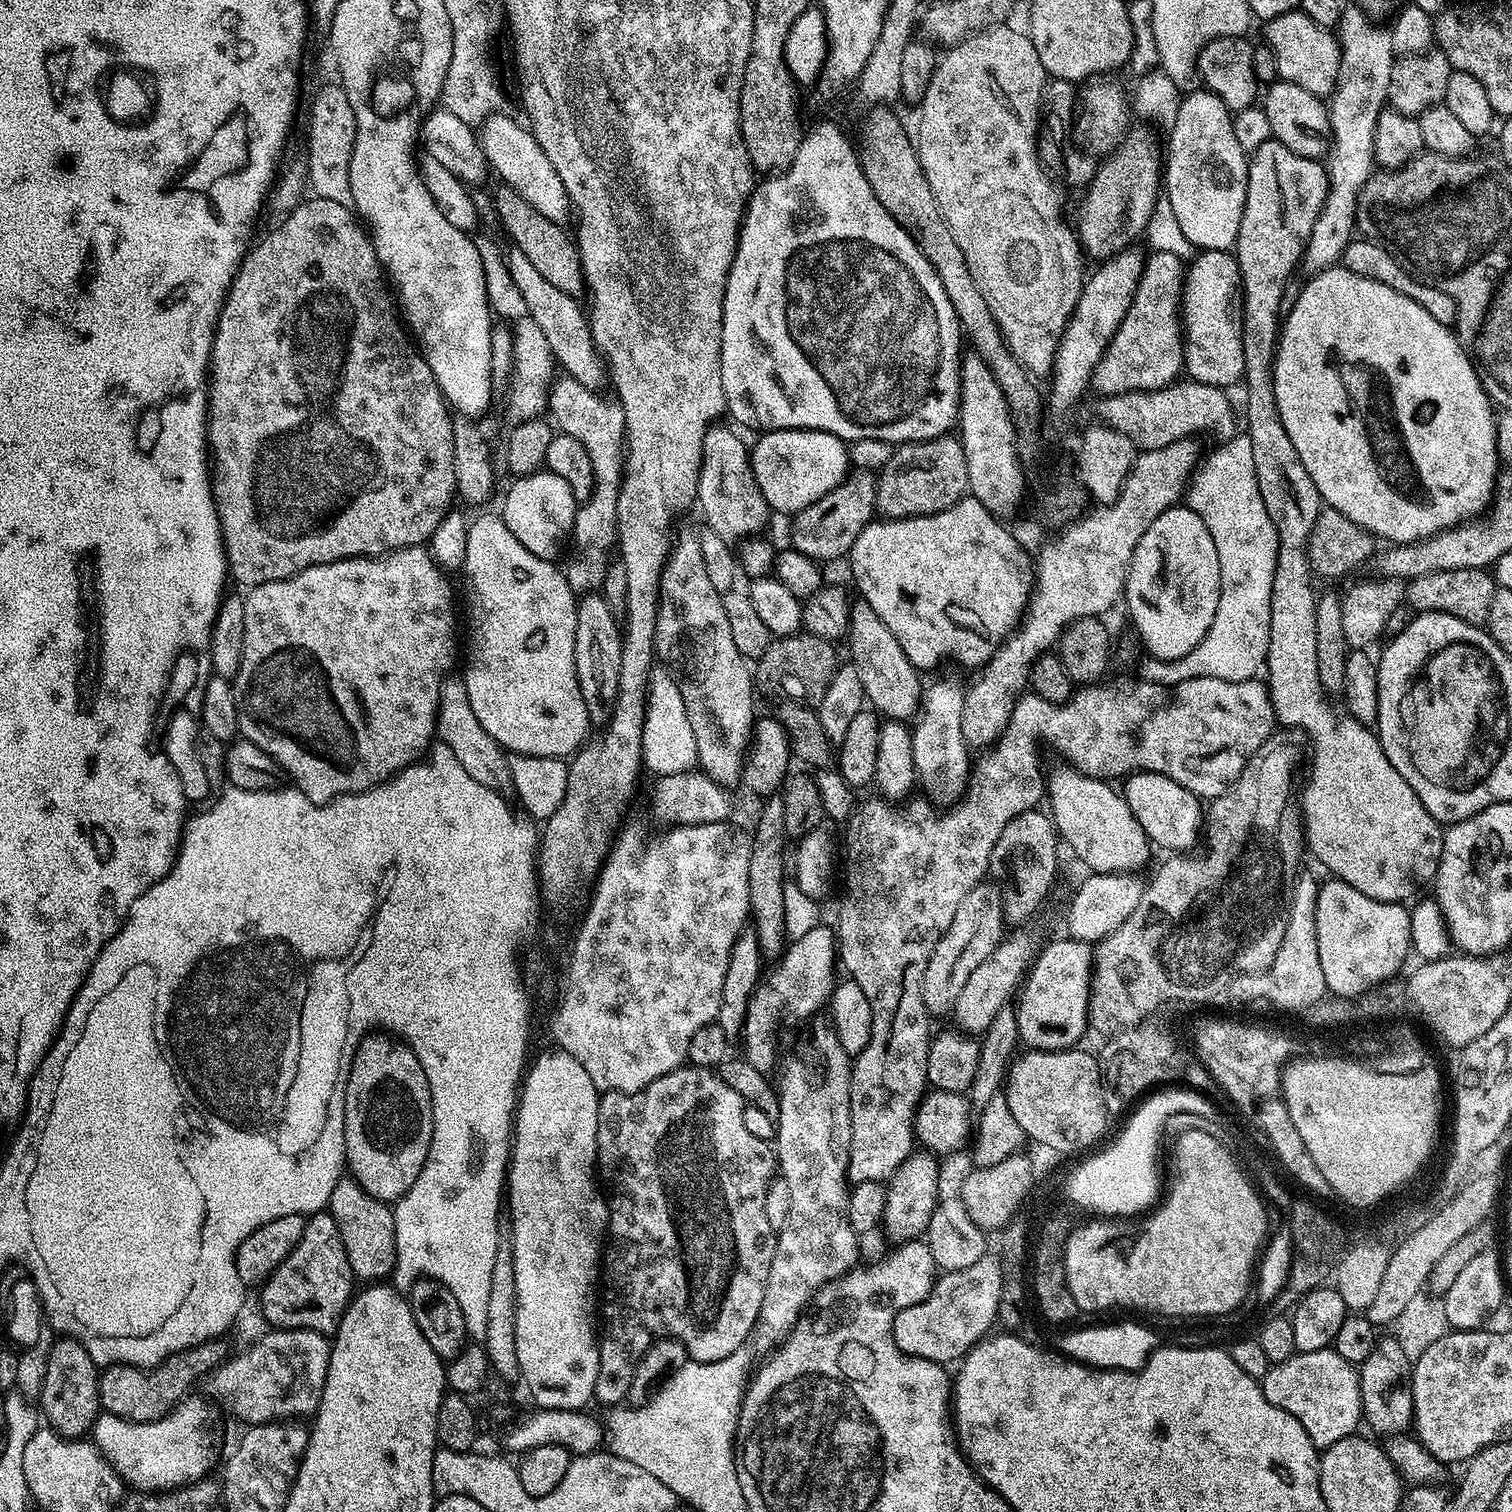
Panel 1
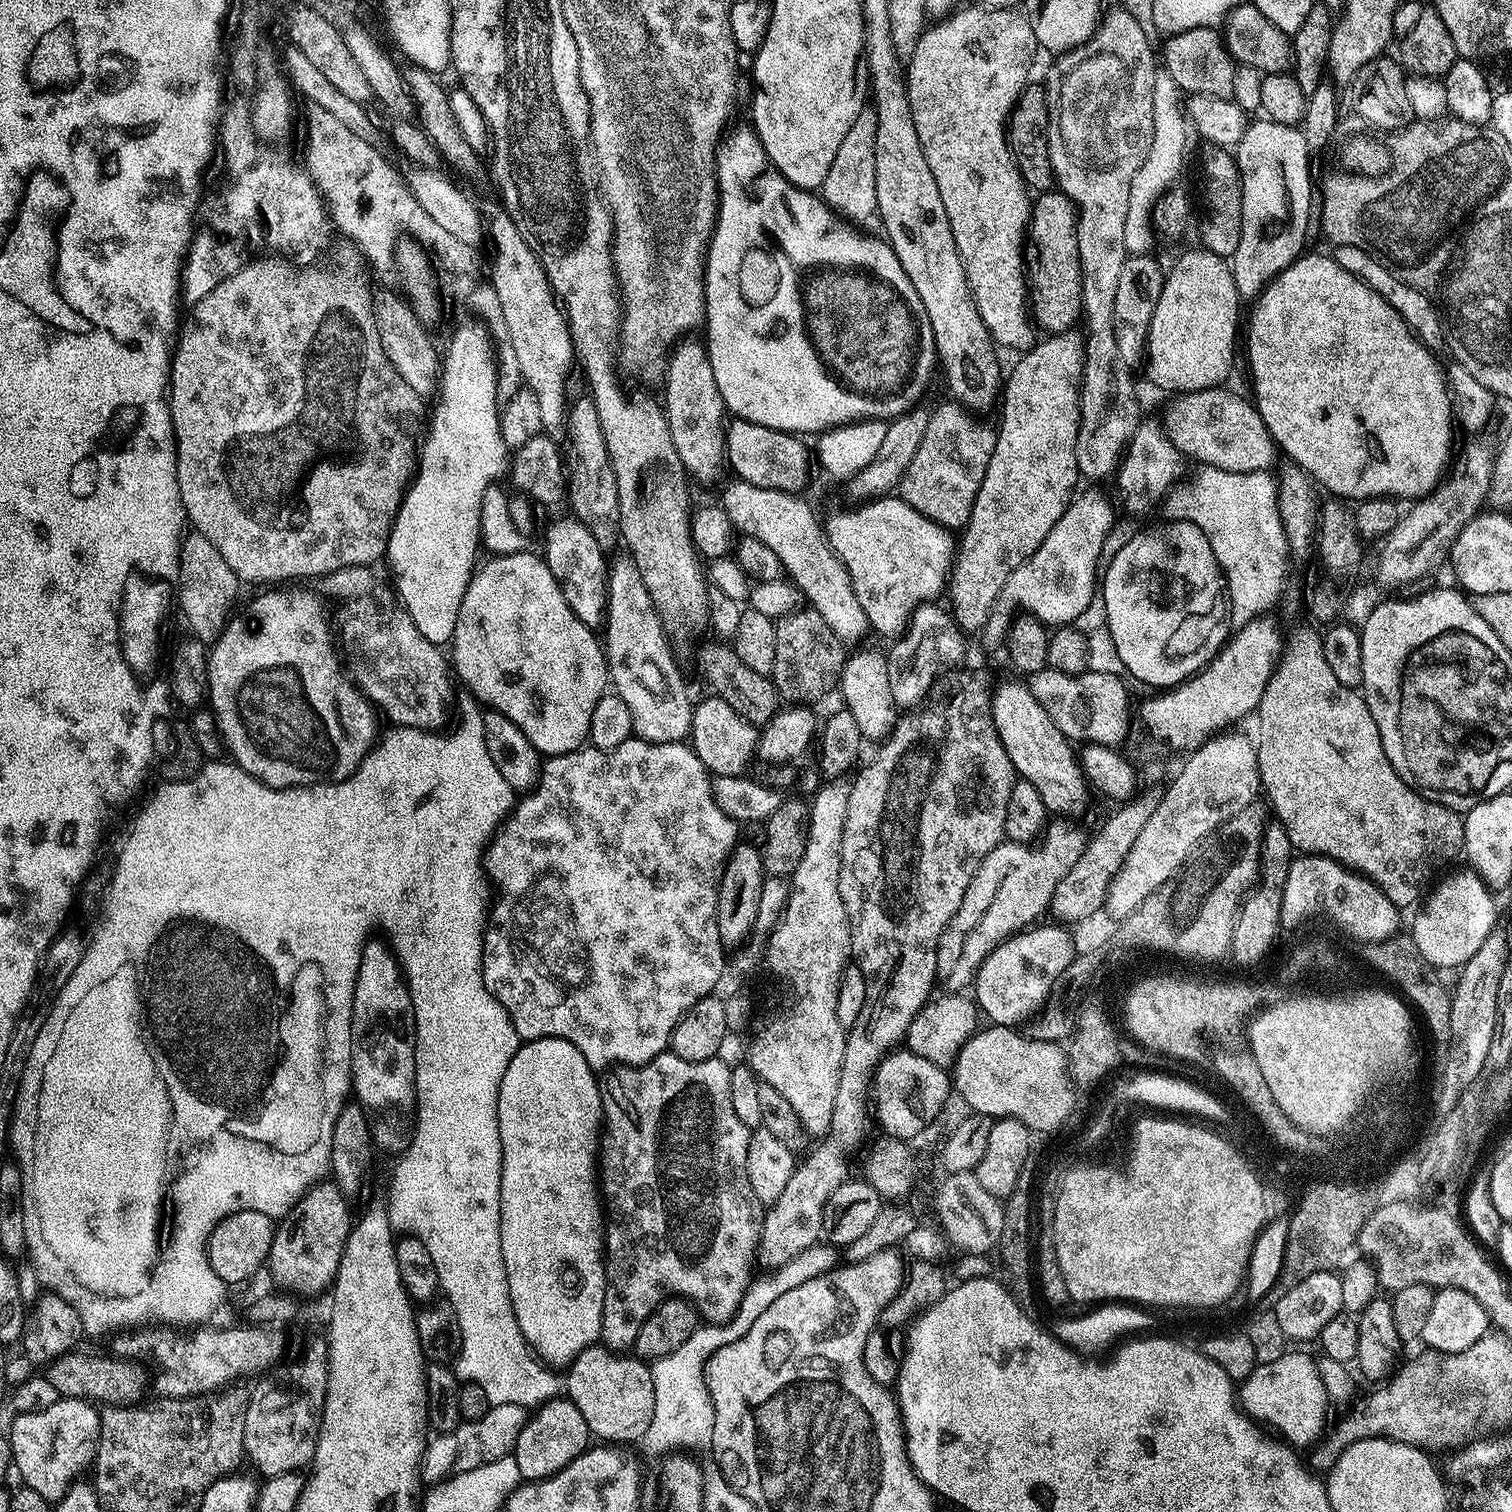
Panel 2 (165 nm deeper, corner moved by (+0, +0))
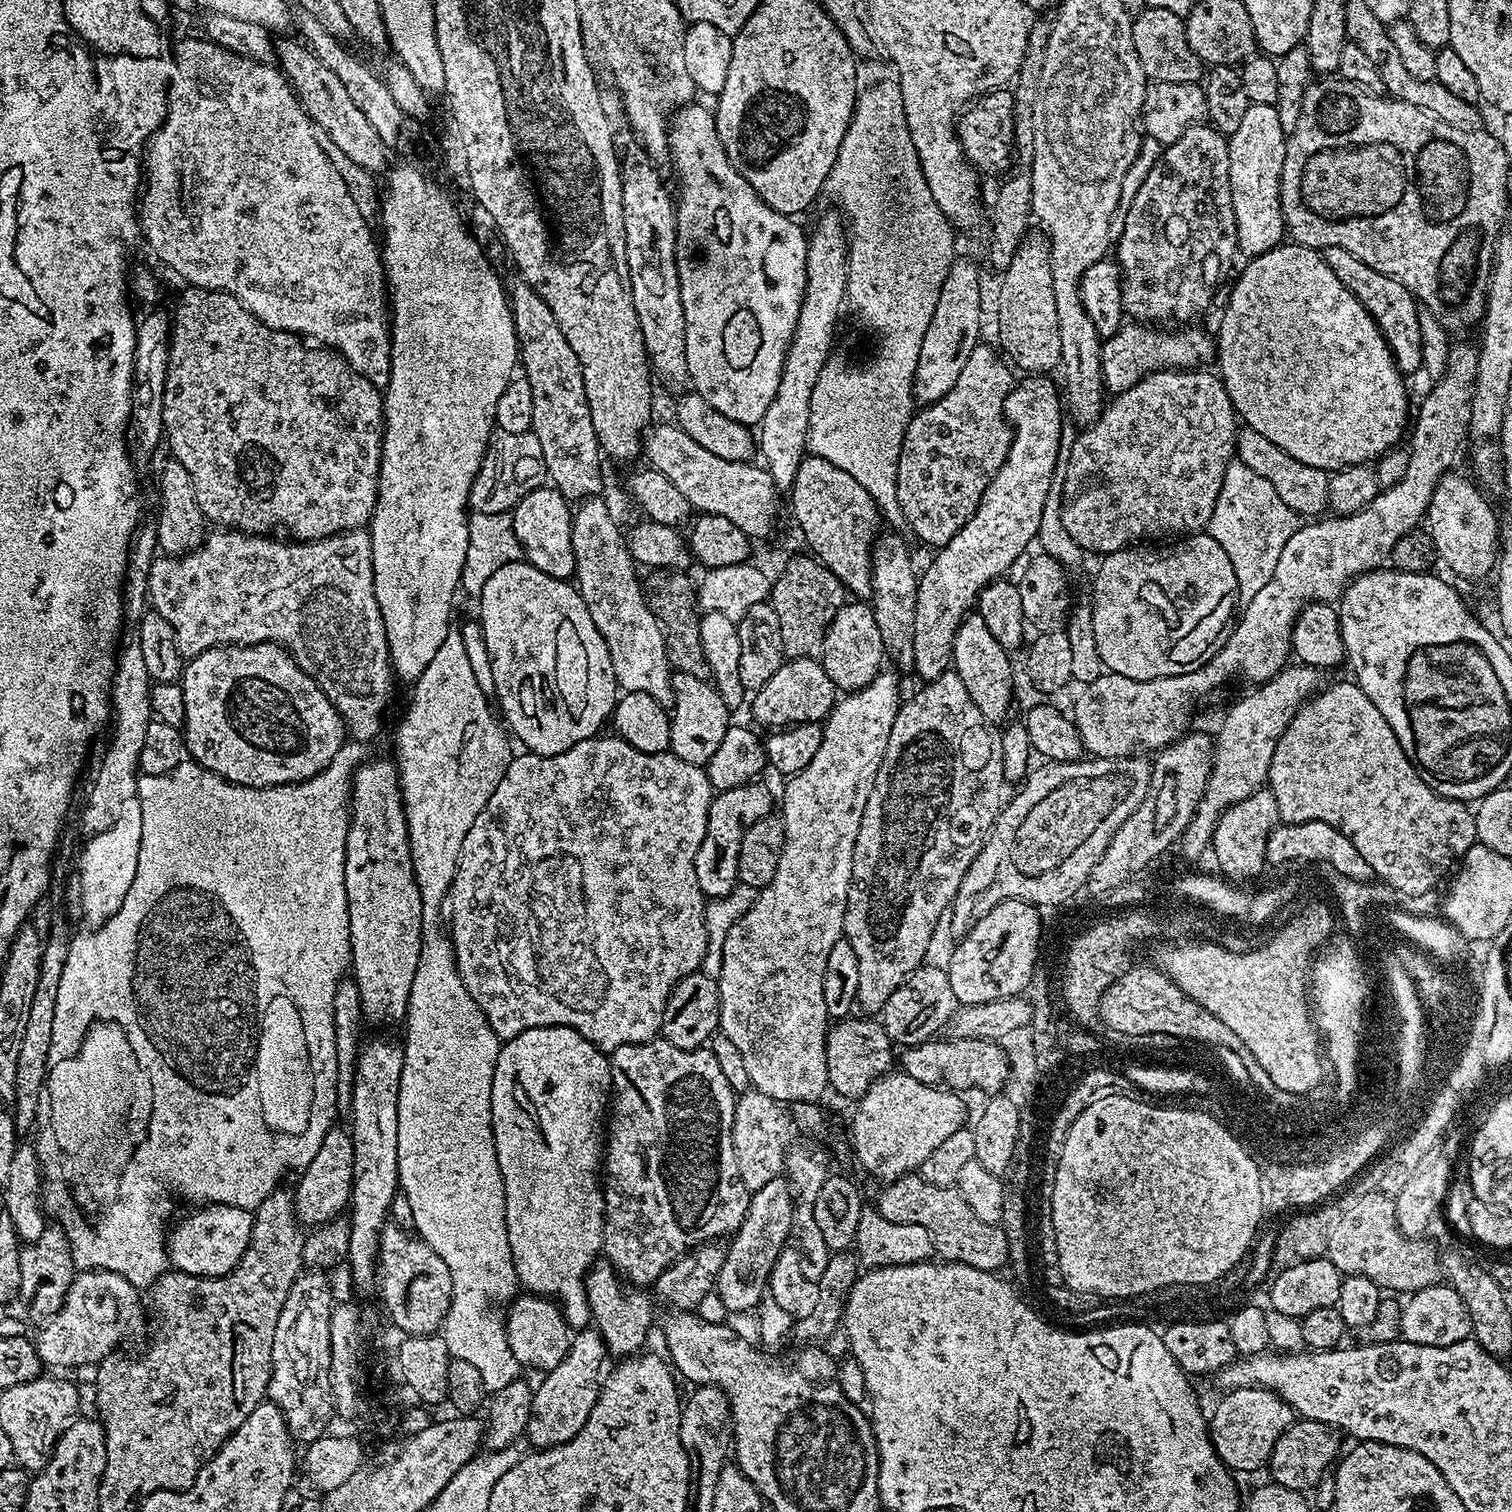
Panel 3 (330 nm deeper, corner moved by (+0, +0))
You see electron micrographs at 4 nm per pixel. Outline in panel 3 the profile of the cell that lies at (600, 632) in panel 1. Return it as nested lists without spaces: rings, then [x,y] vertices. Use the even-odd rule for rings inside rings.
[[[541,486],[526,494],[512,509],[512,529],[523,559],[556,580],[573,579],[576,563],[572,549],[572,517],[569,501],[554,486]]]

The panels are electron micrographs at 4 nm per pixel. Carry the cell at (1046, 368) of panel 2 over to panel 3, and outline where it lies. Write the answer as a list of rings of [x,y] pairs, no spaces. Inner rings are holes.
[[[1032,374],[1024,381],[1017,383],[1012,389],[1012,393],[1006,398],[1004,403],[1004,415],[1008,417],[1008,423],[1012,425],[1012,441],[1010,442],[1010,450],[1006,454],[1006,462],[1002,462],[1002,466],[998,470],[998,474],[994,474],[994,478],[990,482],[990,486],[986,486],[986,490],[982,494],[982,498],[978,502],[978,506],[974,510],[974,514],[964,525],[962,530],[958,530],[958,534],[954,534],[954,538],[950,538],[950,542],[946,542],[939,549],[940,552],[932,560],[932,565],[923,573],[919,573],[916,582],[916,605],[914,606],[914,630],[912,631],[912,663],[911,667],[916,668],[916,672],[921,676],[921,681],[927,682],[930,680],[937,680],[942,673],[949,671],[950,659],[952,656],[952,639],[956,637],[956,629],[960,627],[961,622],[965,616],[969,615],[975,609],[976,600],[980,597],[980,592],[992,580],[1001,579],[1005,575],[1004,572],[1024,551],[1028,548],[1028,543],[1037,539],[1037,532],[1039,530],[1039,523],[1042,522],[1043,504],[1046,502],[1047,492],[1054,487],[1052,475],[1056,472],[1056,459],[1061,459],[1062,448],[1060,452],[1060,430],[1062,428],[1063,416],[1060,414],[1060,404],[1062,408],[1062,396],[1056,393],[1054,385],[1048,381],[1049,377],[1044,374]]]

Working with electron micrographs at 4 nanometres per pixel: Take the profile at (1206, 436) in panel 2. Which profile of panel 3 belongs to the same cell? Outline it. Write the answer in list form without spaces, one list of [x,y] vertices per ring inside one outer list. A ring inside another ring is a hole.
[[[1247,426],[1241,427],[1236,433],[1235,455],[1245,464],[1254,470],[1254,474],[1259,474],[1261,478],[1266,478],[1274,490],[1278,490],[1278,498],[1290,506],[1290,510],[1296,512],[1300,518],[1316,518],[1321,515],[1320,511],[1328,508],[1328,477],[1329,473],[1321,468],[1306,466],[1306,462],[1298,462],[1298,458],[1290,458],[1286,450],[1274,446],[1270,438],[1262,438],[1258,430]]]

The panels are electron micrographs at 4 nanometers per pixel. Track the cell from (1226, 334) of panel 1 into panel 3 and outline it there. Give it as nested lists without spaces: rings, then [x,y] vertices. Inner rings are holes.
[[[1139,322],[1125,323],[1123,327],[1121,327],[1120,331],[1114,333],[1112,336],[1107,337],[1107,339],[1105,339],[1100,346],[1100,361],[1102,362],[1102,374],[1104,375],[1105,389],[1107,389],[1109,393],[1119,394],[1125,392],[1126,390],[1130,390],[1130,386],[1134,386],[1142,378],[1146,378],[1151,374],[1151,372],[1158,372],[1161,370],[1200,370],[1203,369],[1205,366],[1208,366],[1208,363],[1211,365],[1216,359],[1216,342],[1213,333],[1211,331],[1209,333],[1203,332],[1203,330],[1200,328],[1192,327],[1196,326],[1180,326],[1177,327],[1180,328],[1177,330],[1177,332],[1164,332],[1168,330],[1161,330],[1159,327],[1149,326]]]

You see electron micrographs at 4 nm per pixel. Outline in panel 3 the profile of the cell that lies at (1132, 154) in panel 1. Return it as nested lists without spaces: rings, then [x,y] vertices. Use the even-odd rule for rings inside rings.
[[[1032,230],[1025,235],[1010,266],[1003,269],[1001,276],[1004,277],[1000,280],[1000,301],[996,304],[996,324],[1000,327],[1001,345],[999,344],[999,347],[1002,349],[1003,355],[1017,369],[1020,367],[1024,374],[1048,374],[1051,373],[1051,368],[1059,369],[1061,367],[1062,338],[1058,334],[1058,302],[1054,302],[1048,237],[1044,235],[1043,231]]]

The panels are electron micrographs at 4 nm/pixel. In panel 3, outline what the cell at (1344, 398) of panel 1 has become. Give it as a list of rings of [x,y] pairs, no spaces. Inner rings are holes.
[[[1281,242],[1274,250],[1261,256],[1253,256],[1245,264],[1248,265],[1241,270],[1240,277],[1237,278],[1236,285],[1228,296],[1228,305],[1220,316],[1220,333],[1217,331],[1214,336],[1215,363],[1220,364],[1218,375],[1237,417],[1247,427],[1258,430],[1262,438],[1270,438],[1274,446],[1286,450],[1290,458],[1298,458],[1298,462],[1306,462],[1306,466],[1321,468],[1329,474],[1355,464],[1378,461],[1385,452],[1390,451],[1402,440],[1403,434],[1405,437],[1406,429],[1410,424],[1410,408],[1408,412],[1408,388],[1404,385],[1405,377],[1388,349],[1386,338],[1378,330],[1374,318],[1362,306],[1362,302],[1358,302],[1358,298],[1354,298],[1354,294],[1350,294],[1350,290],[1346,290],[1342,282],[1338,282],[1338,274],[1334,274],[1334,270],[1326,266],[1323,255],[1317,249],[1291,242]]]

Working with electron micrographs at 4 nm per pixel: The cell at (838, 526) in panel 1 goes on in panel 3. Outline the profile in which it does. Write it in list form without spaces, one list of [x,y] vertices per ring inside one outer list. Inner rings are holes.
[[[964,252],[957,253],[937,289],[934,314],[922,336],[918,362],[915,363],[915,380],[912,383],[913,401],[927,406],[953,389],[970,351],[976,348],[982,320],[982,294],[977,264]]]

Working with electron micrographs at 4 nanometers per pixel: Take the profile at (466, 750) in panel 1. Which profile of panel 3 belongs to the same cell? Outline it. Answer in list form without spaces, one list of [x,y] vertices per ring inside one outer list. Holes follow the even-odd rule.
[[[216,530],[197,550],[183,558],[156,558],[148,576],[151,607],[174,626],[178,650],[185,658],[221,646],[280,645],[296,659],[296,665],[306,675],[314,678],[322,694],[330,698],[344,720],[347,735],[361,742],[374,739],[392,700],[394,669],[388,655],[382,610],[378,598],[374,598],[371,535],[357,530],[311,542],[272,539],[276,538],[268,534]]]

